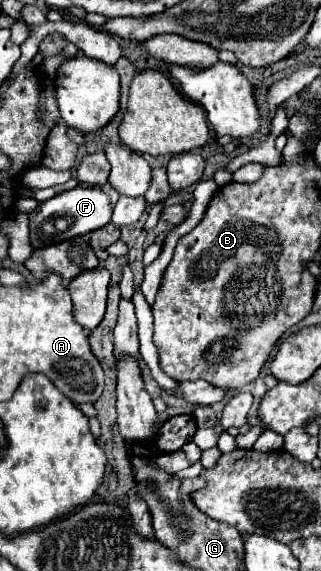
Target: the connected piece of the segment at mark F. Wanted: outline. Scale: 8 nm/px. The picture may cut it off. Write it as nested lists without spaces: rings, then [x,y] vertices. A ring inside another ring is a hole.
[[[75,186],[73,190],[61,192],[51,200],[43,202],[37,210],[29,212],[29,230],[31,230],[31,246],[43,248],[67,238],[83,236],[91,230],[103,228],[111,220],[111,202],[109,196],[99,186]]]

